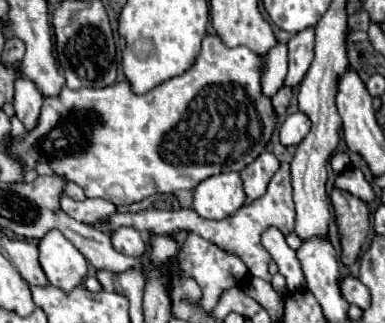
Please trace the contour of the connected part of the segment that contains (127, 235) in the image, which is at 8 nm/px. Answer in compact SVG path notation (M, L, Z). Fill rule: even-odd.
M119 227L119 231L115 231L115 235L111 235L111 243L123 255L141 257L147 253L147 243L143 241L141 233L135 231L133 227Z

